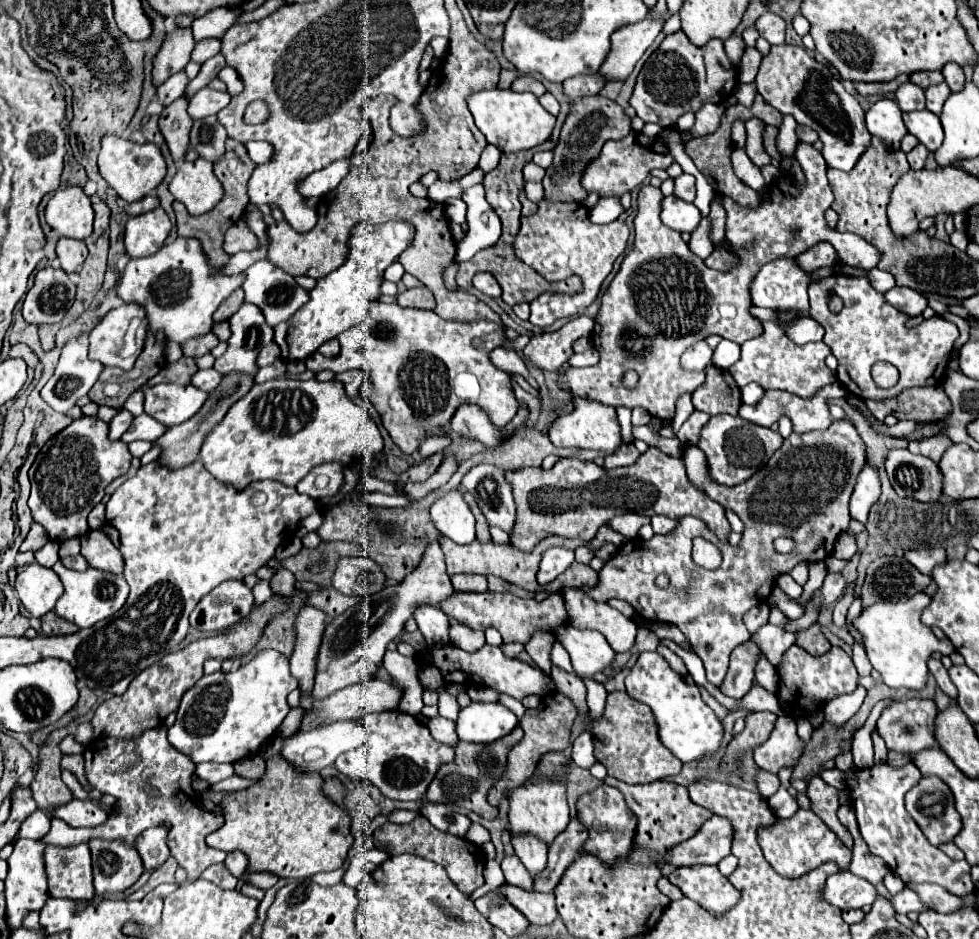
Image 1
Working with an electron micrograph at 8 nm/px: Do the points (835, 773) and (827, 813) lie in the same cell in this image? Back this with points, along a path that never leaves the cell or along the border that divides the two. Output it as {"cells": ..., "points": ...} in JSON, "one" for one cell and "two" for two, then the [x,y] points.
{"cells":"two","points":[[820,773],[820,776],[822,776],[822,778],[828,784],[830,784],[830,786],[837,788],[839,791]]}

